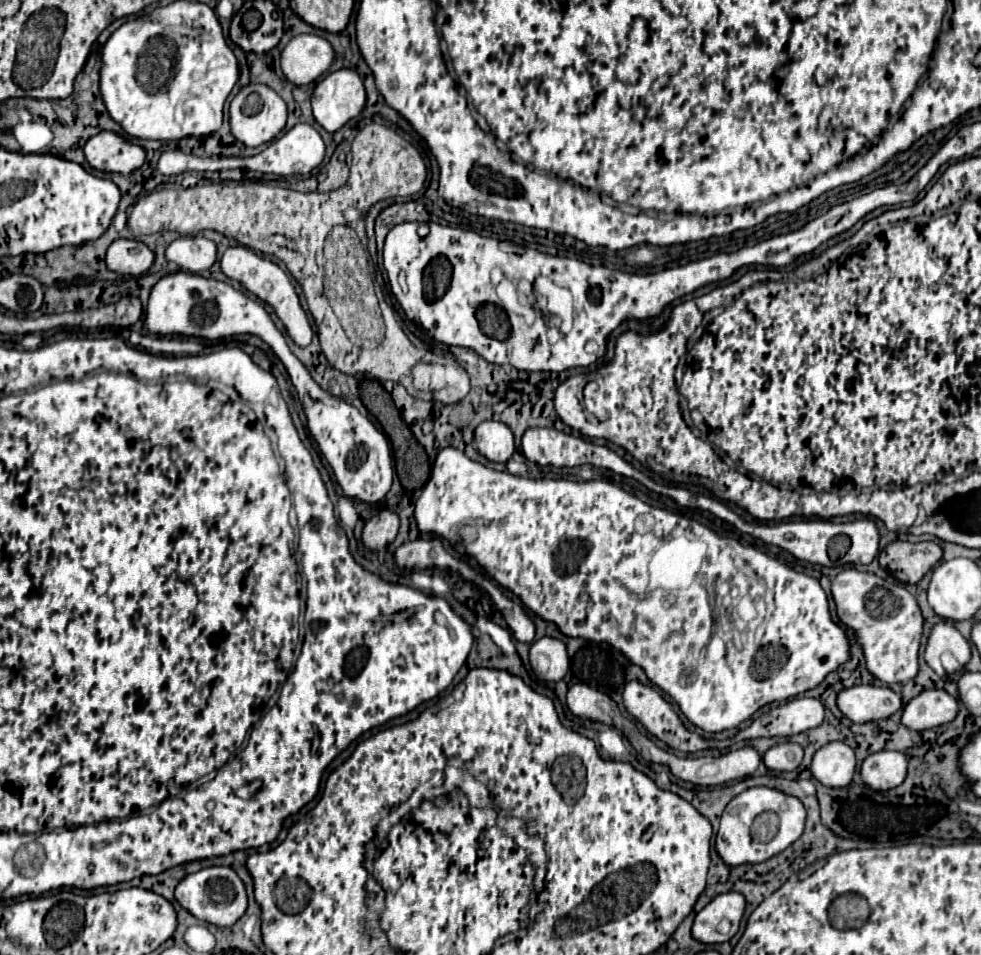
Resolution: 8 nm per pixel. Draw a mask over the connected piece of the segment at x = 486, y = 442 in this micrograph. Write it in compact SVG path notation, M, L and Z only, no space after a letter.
M485 420L475 428L477 450L491 462L507 462L513 456L513 432L507 424Z

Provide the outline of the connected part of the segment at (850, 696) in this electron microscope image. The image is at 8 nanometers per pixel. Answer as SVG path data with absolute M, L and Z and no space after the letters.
M859 684L839 692L837 696L839 710L855 724L889 718L903 706L901 694L891 690L889 686L875 684Z

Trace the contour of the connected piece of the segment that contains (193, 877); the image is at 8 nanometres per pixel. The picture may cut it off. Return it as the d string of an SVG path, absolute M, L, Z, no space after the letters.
M211 866L211 868L199 870L199 872L187 874L177 884L175 898L195 918L205 920L215 926L233 926L245 914L245 908L247 908L245 886L243 886L241 878L235 874L235 870L227 868L227 866Z

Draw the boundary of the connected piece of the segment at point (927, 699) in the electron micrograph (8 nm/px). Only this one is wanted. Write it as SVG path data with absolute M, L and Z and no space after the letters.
M931 688L919 692L905 704L901 722L911 730L927 730L951 722L957 716L957 710L957 698L941 688Z

